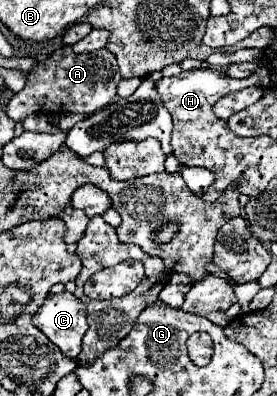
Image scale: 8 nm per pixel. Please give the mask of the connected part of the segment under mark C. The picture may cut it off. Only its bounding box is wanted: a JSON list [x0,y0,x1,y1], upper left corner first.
[33,294,87,358]

